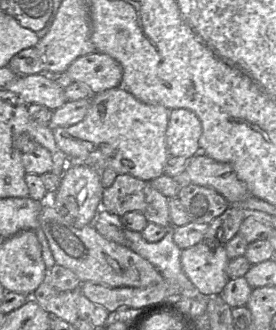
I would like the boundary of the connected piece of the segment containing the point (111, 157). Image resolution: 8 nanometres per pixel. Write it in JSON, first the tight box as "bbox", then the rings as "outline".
{"bbox":[52,86,170,181],"outline":[[[122,86],[87,98],[91,98],[91,104],[82,121],[52,129],[56,145],[68,156],[68,162],[86,164],[99,171],[109,168],[145,181],[161,176],[170,157],[166,144],[170,109],[141,102]]]}

